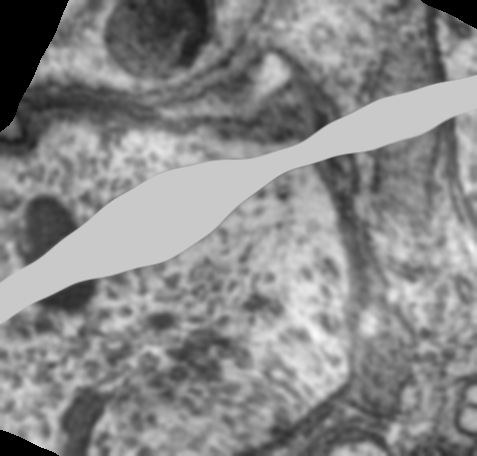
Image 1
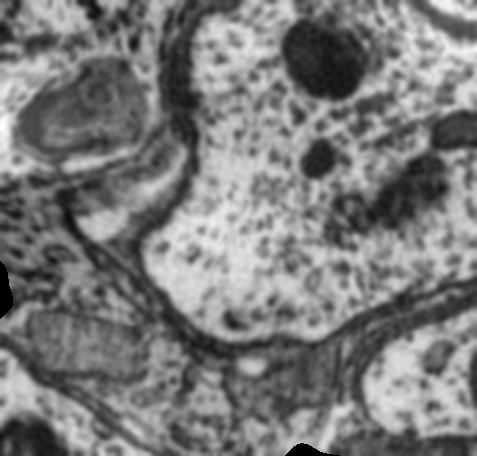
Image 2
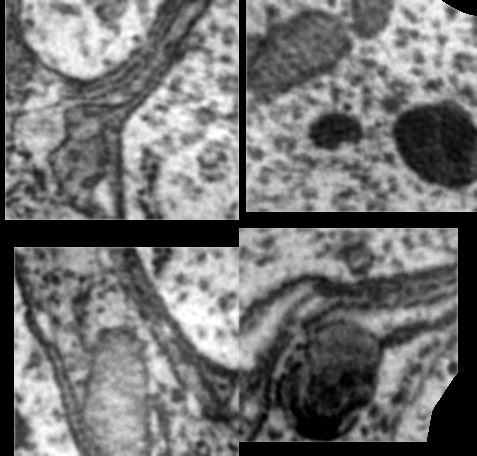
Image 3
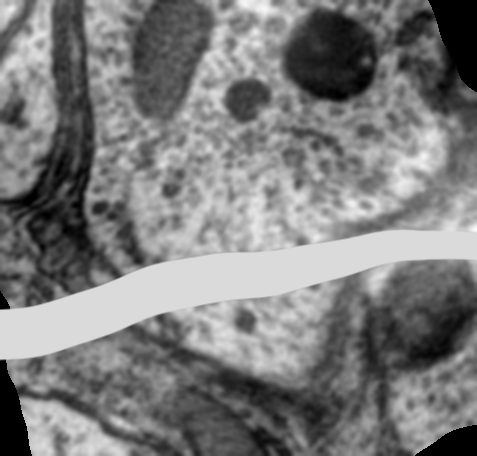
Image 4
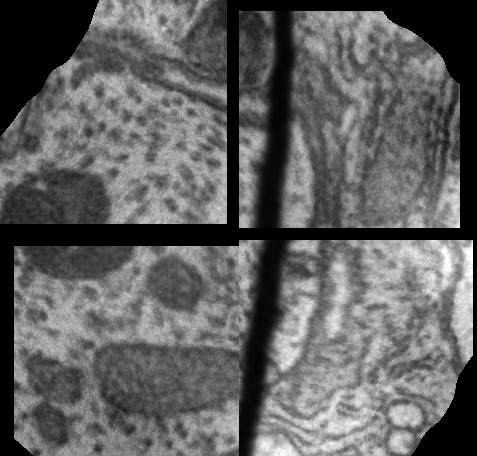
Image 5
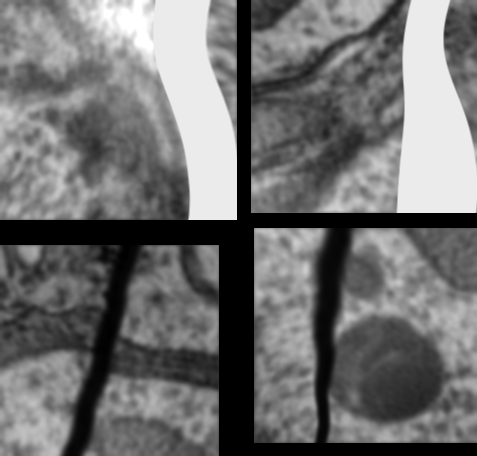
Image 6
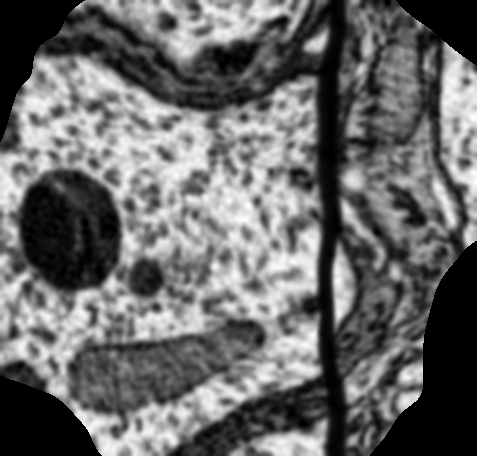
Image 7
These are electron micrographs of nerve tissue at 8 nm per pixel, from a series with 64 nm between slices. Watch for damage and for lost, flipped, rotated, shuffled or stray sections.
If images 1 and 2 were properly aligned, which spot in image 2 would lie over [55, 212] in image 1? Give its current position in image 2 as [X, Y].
[300, 54]

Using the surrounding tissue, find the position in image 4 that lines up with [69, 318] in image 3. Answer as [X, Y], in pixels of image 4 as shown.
[134, 404]

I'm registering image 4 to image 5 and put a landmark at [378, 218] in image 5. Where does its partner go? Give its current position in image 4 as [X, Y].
[193, 411]

